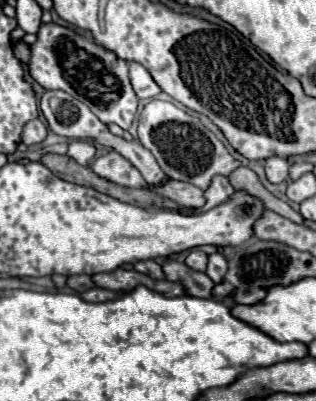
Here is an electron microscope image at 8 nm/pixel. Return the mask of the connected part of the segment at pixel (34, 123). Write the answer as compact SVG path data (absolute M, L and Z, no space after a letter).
M32 119L22 127L22 143L26 145L34 145L44 141L46 137L46 125L40 119Z

